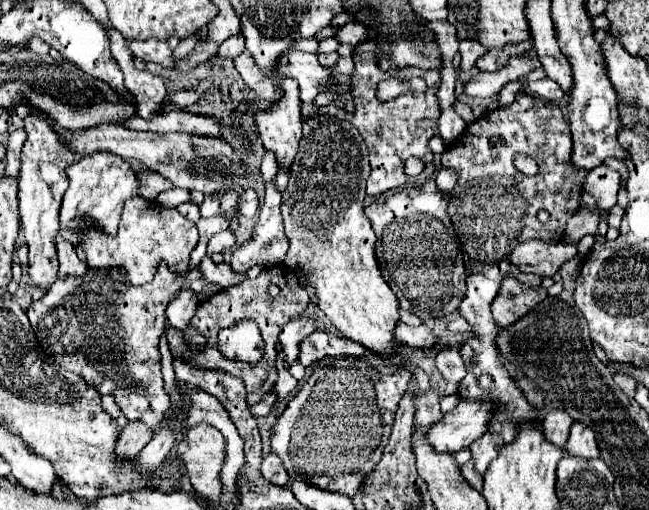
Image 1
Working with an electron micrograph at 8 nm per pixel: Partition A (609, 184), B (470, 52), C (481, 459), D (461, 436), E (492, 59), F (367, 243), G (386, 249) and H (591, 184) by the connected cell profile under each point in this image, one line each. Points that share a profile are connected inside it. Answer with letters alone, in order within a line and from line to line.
A H
B
C
D
E
F
G

